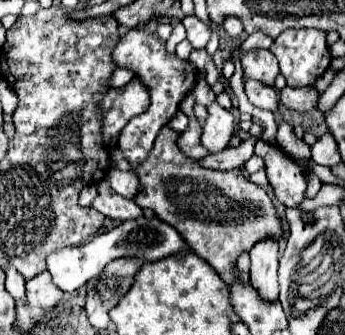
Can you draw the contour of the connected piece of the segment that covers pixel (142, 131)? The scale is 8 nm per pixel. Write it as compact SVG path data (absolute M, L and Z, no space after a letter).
M132 28L132 30L124 32L112 52L112 58L114 58L116 66L128 66L130 70L134 70L134 74L144 82L144 86L148 88L150 98L152 98L148 110L140 116L132 118L118 136L120 150L132 162L132 166L138 166L148 156L148 150L152 148L154 138L158 136L160 128L172 120L172 116L178 110L180 100L194 86L194 82L198 78L198 70L190 62L180 60L176 54L168 54L164 48L164 42L158 40L156 34L146 32L144 28Z

